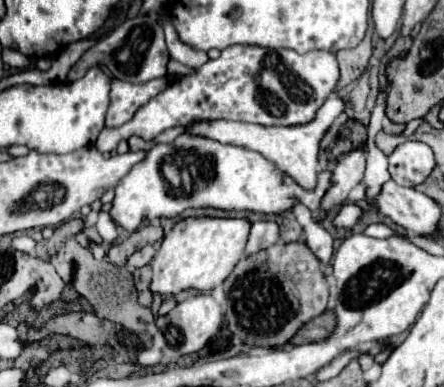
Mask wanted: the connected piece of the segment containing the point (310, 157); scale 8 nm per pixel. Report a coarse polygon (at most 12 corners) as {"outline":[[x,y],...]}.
{"outline":[[329,95],[305,125],[205,121],[187,133],[261,153],[305,191],[319,143],[345,103]]}

